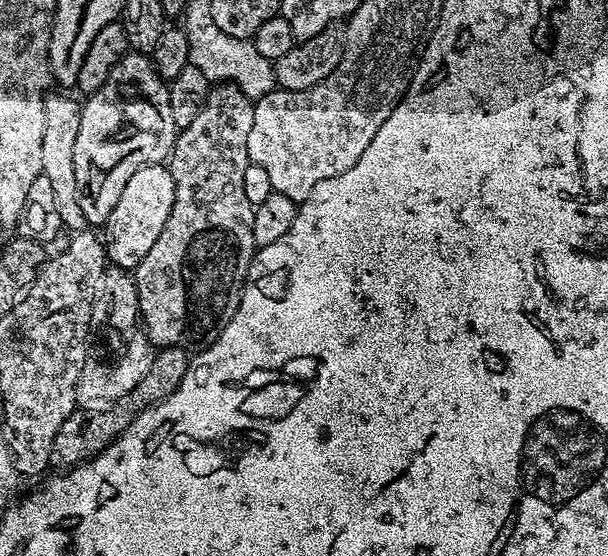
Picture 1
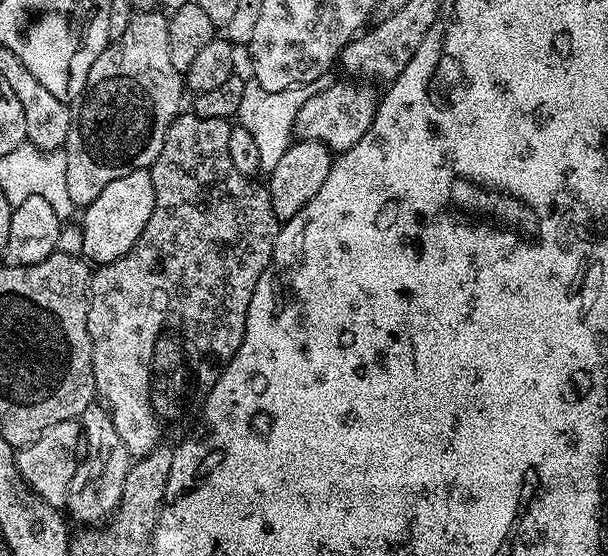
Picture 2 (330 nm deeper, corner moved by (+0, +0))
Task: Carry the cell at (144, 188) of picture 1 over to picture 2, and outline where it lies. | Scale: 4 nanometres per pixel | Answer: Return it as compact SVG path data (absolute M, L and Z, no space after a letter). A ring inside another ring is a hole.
M147 168L114 178L114 182L110 182L106 190L102 190L102 194L98 194L98 198L83 209L83 255L96 266L122 258L122 254L126 254L134 242L138 242L142 230L146 230L146 222L150 222L150 214L154 214L155 197L152 173Z

